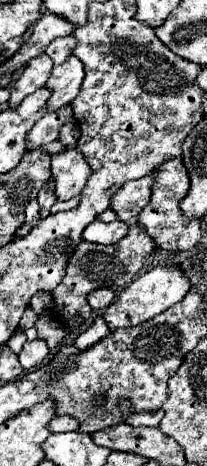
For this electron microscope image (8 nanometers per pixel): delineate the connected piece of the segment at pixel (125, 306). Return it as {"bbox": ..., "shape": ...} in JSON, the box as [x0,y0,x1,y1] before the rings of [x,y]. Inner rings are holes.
{"bbox":[104,267,190,331],"shape":[[[154,267],[152,271],[140,275],[138,279],[134,279],[122,293],[120,297],[110,305],[106,307],[104,311],[104,321],[108,323],[110,331],[116,331],[116,329],[124,329],[124,327],[134,327],[134,325],[140,325],[152,317],[156,317],[158,313],[166,311],[168,307],[172,307],[174,303],[178,303],[186,293],[190,291],[190,281],[184,277],[184,273],[176,267]]]}

